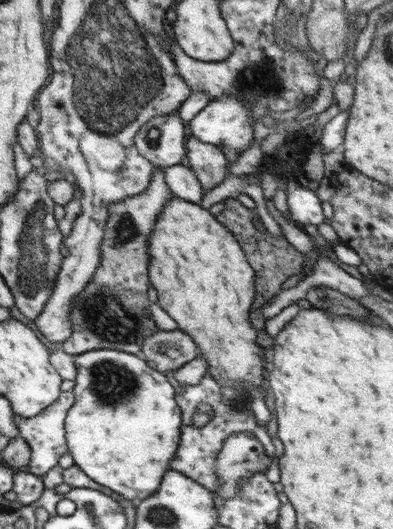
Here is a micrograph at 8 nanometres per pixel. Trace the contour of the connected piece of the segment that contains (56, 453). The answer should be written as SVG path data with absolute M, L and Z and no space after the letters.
M63 391L61 398L54 405L47 407L42 414L35 418L23 418L16 415L16 425L20 436L30 447L30 463L25 471L34 473L37 476L45 475L53 467L59 464L59 459L68 453L66 442L65 421L69 409L74 405L74 393Z

